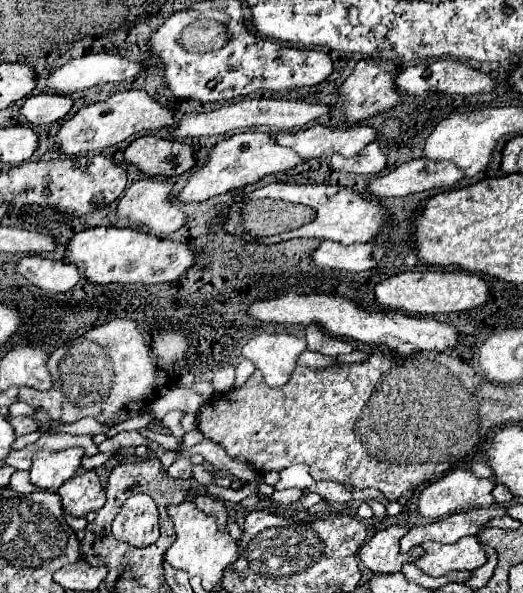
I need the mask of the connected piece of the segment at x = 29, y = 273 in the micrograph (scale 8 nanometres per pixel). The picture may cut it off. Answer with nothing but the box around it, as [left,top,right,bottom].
[17,256,81,292]

